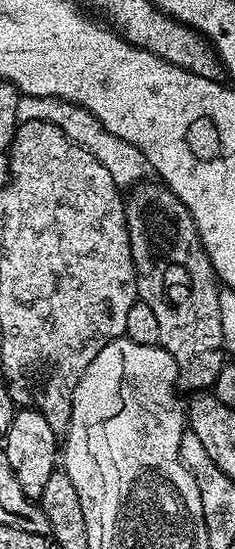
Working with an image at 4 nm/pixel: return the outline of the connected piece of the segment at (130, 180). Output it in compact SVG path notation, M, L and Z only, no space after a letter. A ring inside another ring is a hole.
M22 96L17 103L17 119L21 123L42 121L59 127L72 141L91 151L91 155L95 155L95 159L99 159L99 163L103 163L103 167L111 171L111 179L115 179L119 187L136 186L144 182L148 178L145 176L151 173L147 155L143 155L143 151L139 151L135 143L127 143L127 139L119 139L119 135L111 135L111 131L107 131L107 127L103 127L103 123L96 121L86 109L74 107L68 101L60 101L58 97Z

